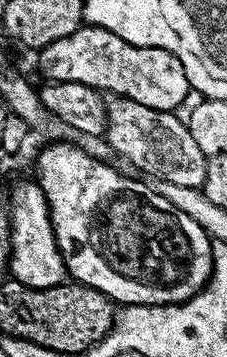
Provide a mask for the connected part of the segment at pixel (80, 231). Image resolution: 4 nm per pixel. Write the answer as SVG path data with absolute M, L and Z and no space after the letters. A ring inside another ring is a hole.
M61 141L46 145L38 155L36 182L49 203L67 276L104 293L118 305L184 303L210 279L210 236L188 213L180 213L171 205L161 190L153 191L149 182L132 179L110 165Z

